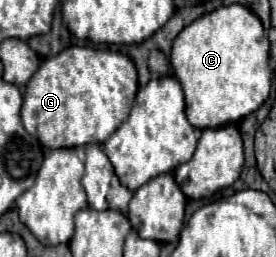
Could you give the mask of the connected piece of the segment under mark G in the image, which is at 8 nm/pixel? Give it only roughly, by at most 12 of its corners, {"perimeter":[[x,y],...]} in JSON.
{"perimeter":[[71,46],[25,86],[45,148],[103,144],[129,116],[129,56]]}

